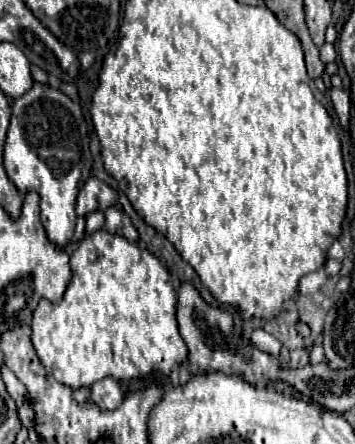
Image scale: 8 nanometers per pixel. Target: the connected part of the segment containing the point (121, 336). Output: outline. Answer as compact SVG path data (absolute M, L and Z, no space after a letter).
M97 230L85 236L77 250L71 254L73 278L63 294L61 302L49 302L41 298L33 310L31 340L41 364L55 376L59 384L69 388L91 386L93 382L113 376L119 380L131 380L141 376L167 376L177 362L185 362L187 346L177 330L175 306L177 292L167 268L145 248L119 234Z

